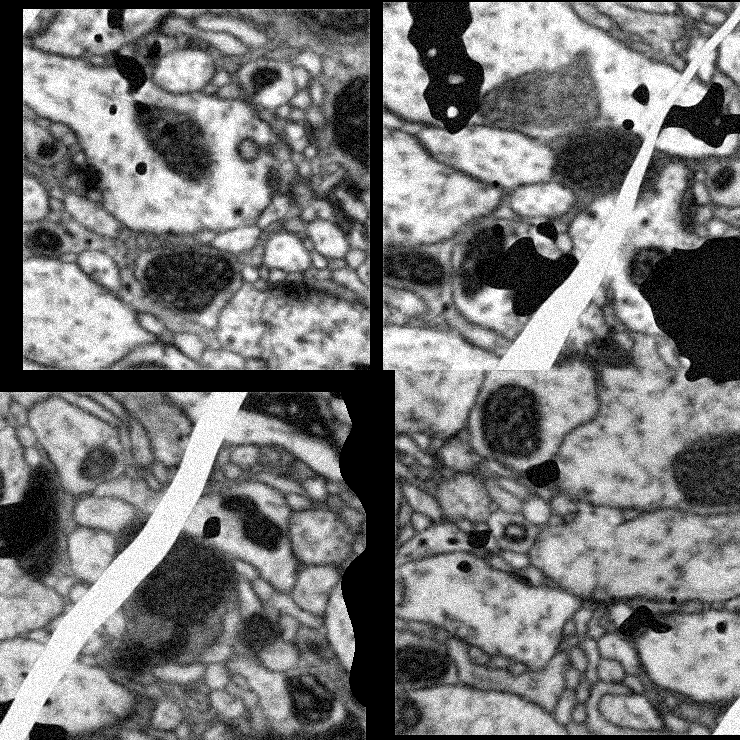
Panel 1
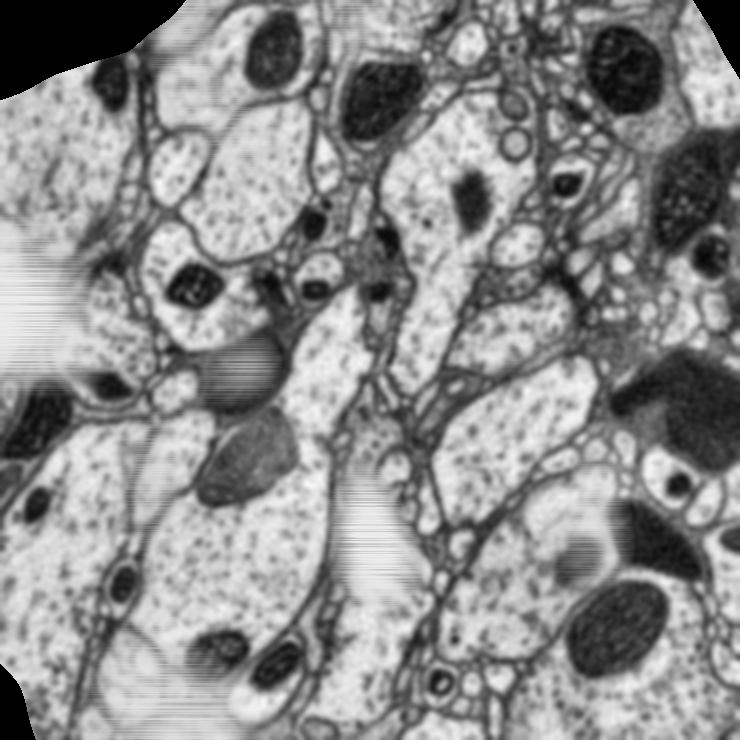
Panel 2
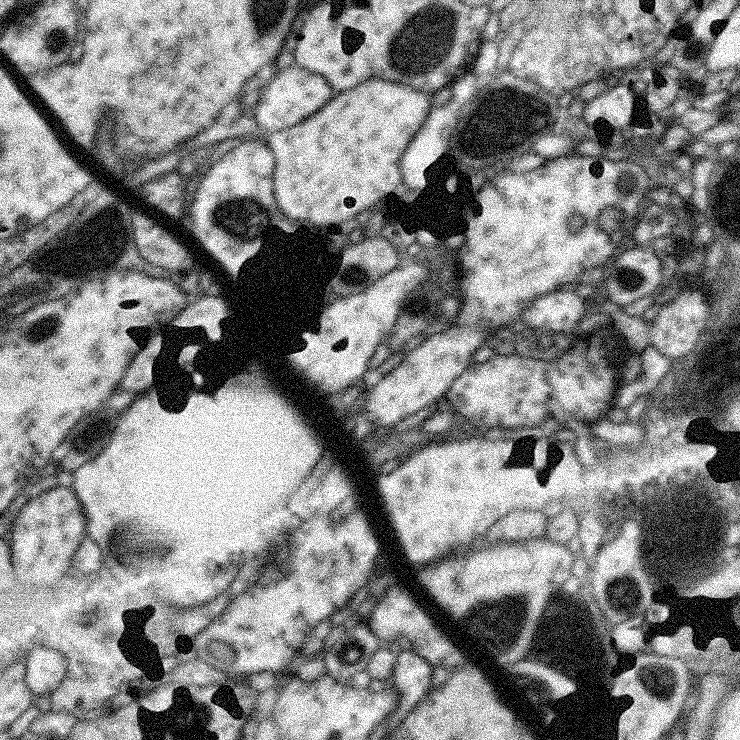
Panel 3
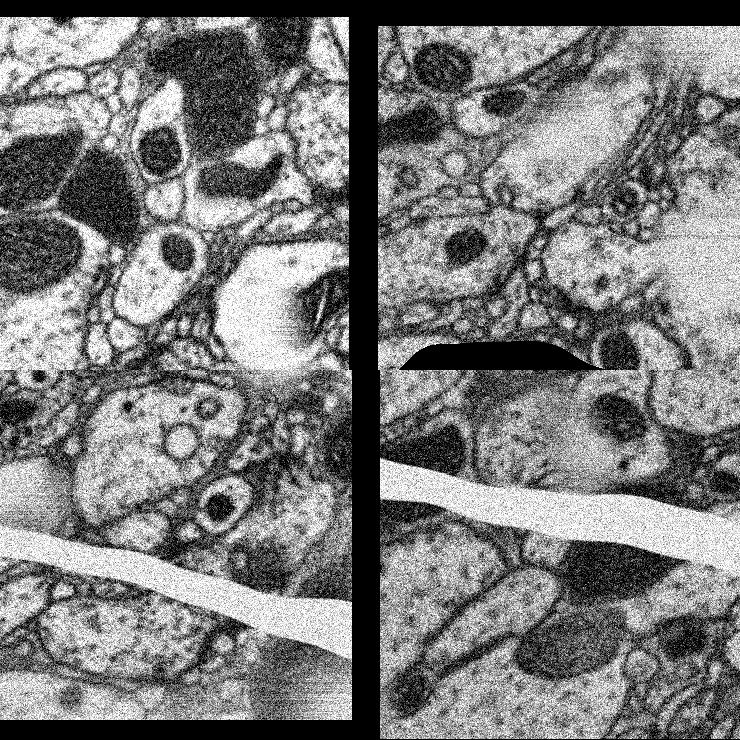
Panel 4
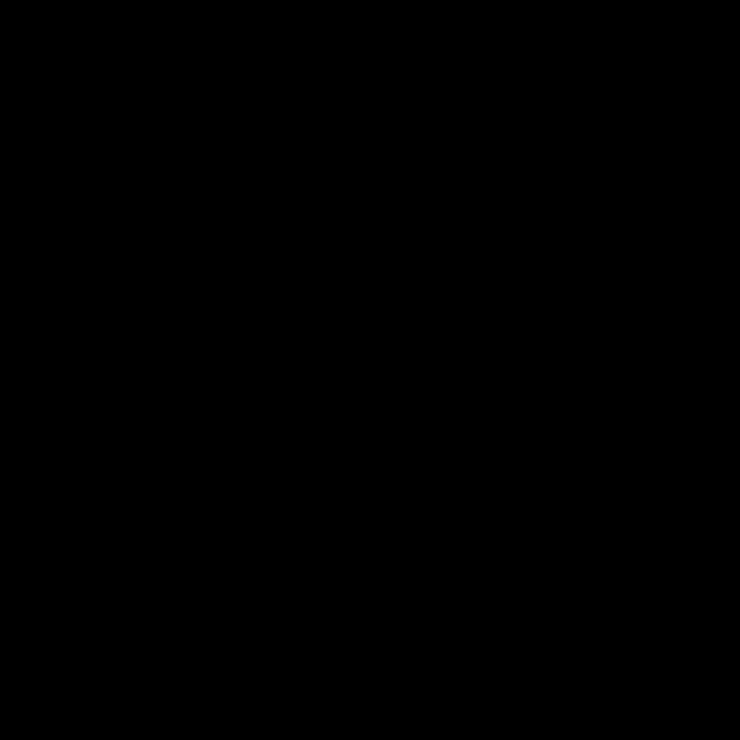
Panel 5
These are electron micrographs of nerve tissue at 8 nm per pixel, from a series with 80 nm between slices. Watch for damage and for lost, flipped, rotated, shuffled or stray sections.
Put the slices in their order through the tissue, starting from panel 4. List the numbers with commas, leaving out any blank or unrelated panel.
4, 3, 2, 1

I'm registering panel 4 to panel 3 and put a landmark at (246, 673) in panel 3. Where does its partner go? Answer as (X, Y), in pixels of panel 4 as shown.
(522, 210)

